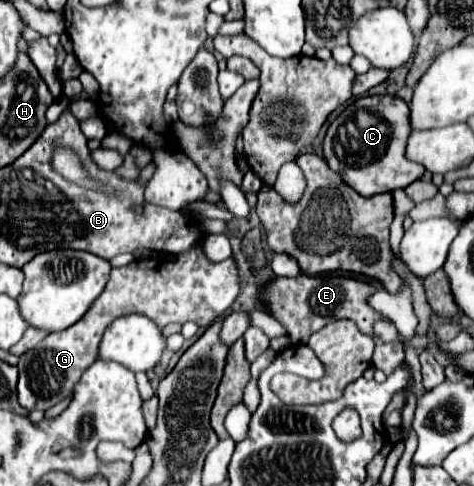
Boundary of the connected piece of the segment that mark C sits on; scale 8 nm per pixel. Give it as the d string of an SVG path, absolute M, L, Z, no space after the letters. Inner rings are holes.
M393 95L361 97L345 107L329 125L323 141L323 157L329 169L339 173L341 179L363 197L405 189L425 171L421 165L405 161L409 133L409 107L403 99Z

